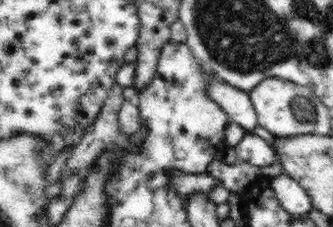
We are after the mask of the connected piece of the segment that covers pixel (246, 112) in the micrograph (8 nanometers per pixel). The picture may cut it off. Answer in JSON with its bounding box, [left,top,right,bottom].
[206,77,258,130]

